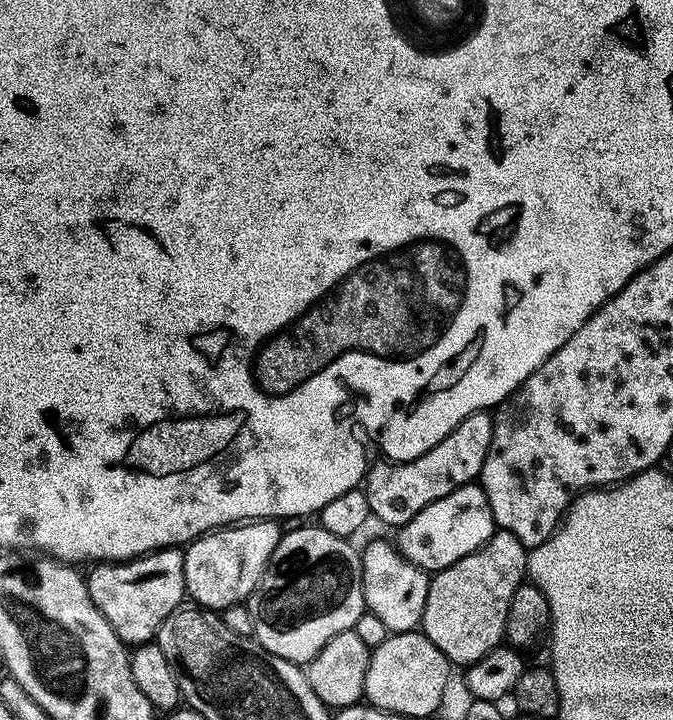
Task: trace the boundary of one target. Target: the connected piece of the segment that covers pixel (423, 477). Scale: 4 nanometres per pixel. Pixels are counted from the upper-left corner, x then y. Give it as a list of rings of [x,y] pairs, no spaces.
[[[490,410],[475,412],[422,458],[402,464],[388,460],[382,460],[380,464],[373,463],[365,475],[364,498],[367,507],[376,510],[377,516],[386,525],[396,526],[400,530],[426,506],[462,486],[475,483],[484,471],[489,456],[494,424],[495,415]]]

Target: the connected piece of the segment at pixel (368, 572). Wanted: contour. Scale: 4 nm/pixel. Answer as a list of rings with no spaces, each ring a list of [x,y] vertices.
[[[376,540],[364,552],[364,588],[362,584],[363,603],[376,615],[380,624],[385,624],[392,634],[401,632],[415,632],[421,627],[424,610],[426,608],[430,576],[417,564],[409,564],[395,547],[392,548],[384,540]]]

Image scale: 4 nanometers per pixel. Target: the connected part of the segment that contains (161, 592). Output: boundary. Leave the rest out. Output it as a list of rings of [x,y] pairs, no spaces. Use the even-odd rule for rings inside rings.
[[[165,550],[123,564],[97,564],[87,573],[88,593],[98,610],[116,631],[116,637],[128,646],[143,646],[157,639],[160,627],[185,603],[188,587],[184,581],[184,557],[179,551]]]

